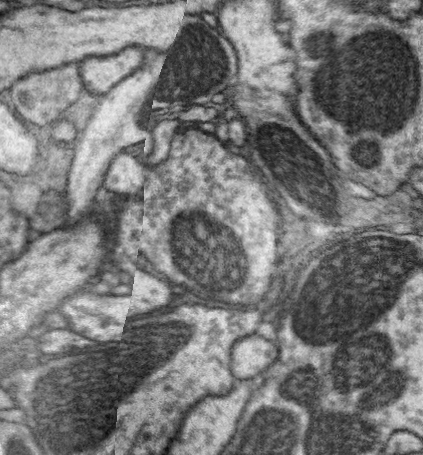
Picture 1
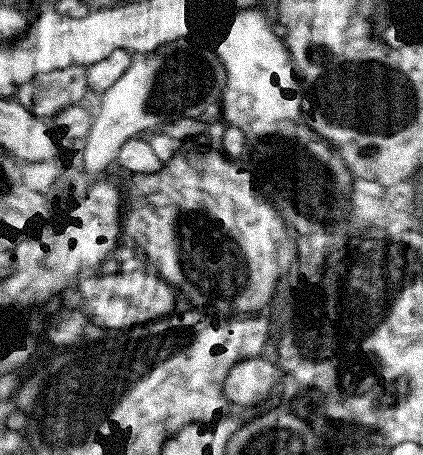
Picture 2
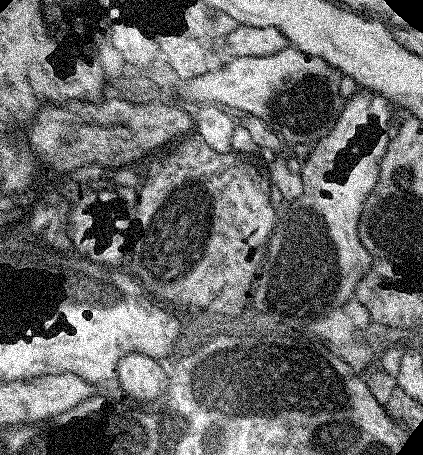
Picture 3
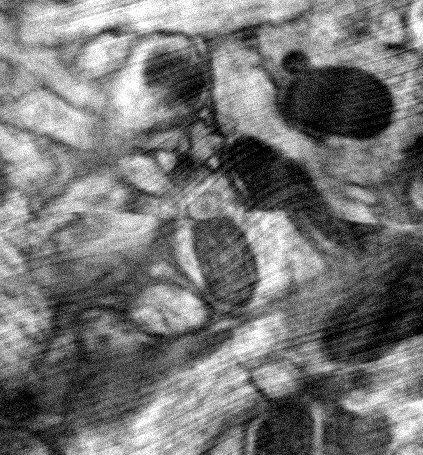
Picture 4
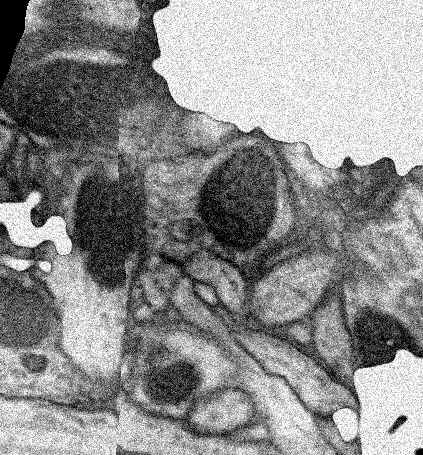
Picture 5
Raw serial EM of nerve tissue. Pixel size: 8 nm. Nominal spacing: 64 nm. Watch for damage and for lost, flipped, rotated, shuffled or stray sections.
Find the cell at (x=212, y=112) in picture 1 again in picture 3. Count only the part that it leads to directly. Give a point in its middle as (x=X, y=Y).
(x=263, y=138)

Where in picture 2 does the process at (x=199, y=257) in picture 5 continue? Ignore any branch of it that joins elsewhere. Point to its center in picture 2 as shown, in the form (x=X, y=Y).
(x=137, y=156)

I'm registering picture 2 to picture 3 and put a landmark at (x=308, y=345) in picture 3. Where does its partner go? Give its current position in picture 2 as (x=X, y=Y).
(x=367, y=239)

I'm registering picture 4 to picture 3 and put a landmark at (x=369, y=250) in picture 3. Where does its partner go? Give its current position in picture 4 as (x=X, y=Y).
(x=303, y=132)

